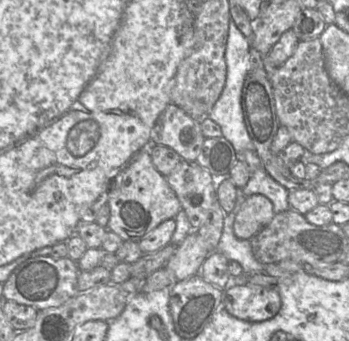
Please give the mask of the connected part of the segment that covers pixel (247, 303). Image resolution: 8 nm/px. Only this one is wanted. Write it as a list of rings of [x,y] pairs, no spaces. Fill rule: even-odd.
[[[258,285],[230,286],[223,291],[222,307],[233,317],[248,322],[273,318],[281,305],[278,290]]]

